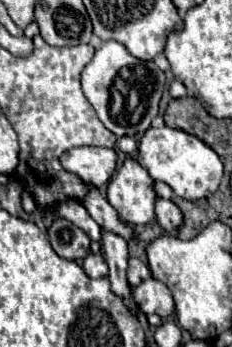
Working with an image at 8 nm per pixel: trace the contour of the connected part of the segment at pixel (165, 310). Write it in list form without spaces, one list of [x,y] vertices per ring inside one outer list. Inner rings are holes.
[[[153,277],[145,279],[139,287],[135,287],[133,297],[135,297],[141,313],[145,313],[145,315],[157,313],[159,317],[167,317],[175,309],[169,287]]]

